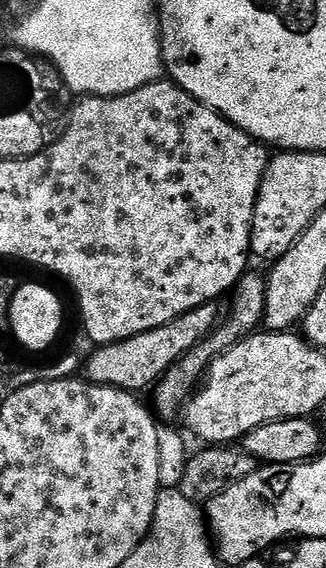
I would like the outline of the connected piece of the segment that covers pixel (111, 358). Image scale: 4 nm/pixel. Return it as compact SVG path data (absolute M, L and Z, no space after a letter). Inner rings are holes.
M209 303L182 314L162 327L154 327L125 341L115 341L93 348L93 353L83 362L83 376L93 385L109 385L115 389L129 391L141 391L140 389L146 388L147 385L148 388L155 386L167 369L177 365L180 358L186 356L205 337L212 336L213 329L222 317L216 307L215 304Z

